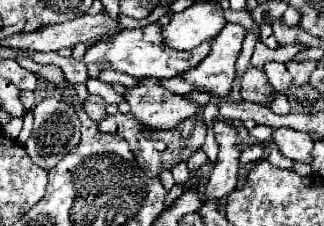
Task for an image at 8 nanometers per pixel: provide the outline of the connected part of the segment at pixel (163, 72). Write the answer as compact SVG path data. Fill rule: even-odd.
M158 23L122 31L114 35L110 41L98 41L94 47L90 47L84 55L84 63L96 63L100 61L104 69L116 69L122 73L128 73L132 77L156 77L156 79L172 79L180 73L186 73L200 65L200 61L210 53L210 41L204 41L198 49L192 51L174 51L164 45L162 41L162 27Z

